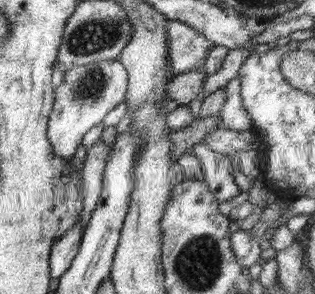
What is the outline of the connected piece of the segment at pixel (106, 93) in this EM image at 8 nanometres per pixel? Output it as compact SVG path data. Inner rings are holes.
M104 60L77 65L65 72L60 85L56 87L55 102L50 114L47 136L56 155L71 160L84 134L102 123L105 115L125 101L129 75L119 60Z

